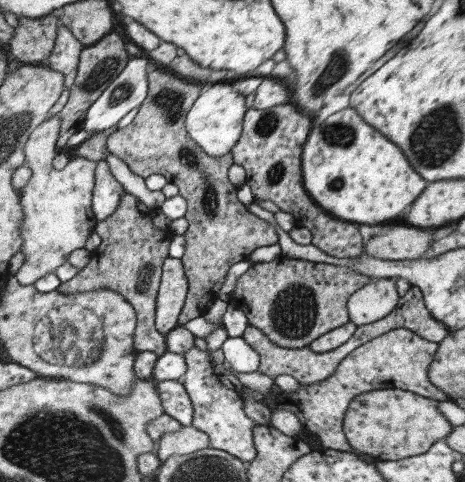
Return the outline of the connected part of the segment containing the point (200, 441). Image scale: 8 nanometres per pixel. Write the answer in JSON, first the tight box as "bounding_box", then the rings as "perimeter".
{"bounding_box":[154,426,210,462],"perimeter":[[[181,426],[178,431],[165,433],[157,441],[154,451],[158,460],[166,462],[173,456],[183,456],[210,446],[208,435],[192,426]]]}

